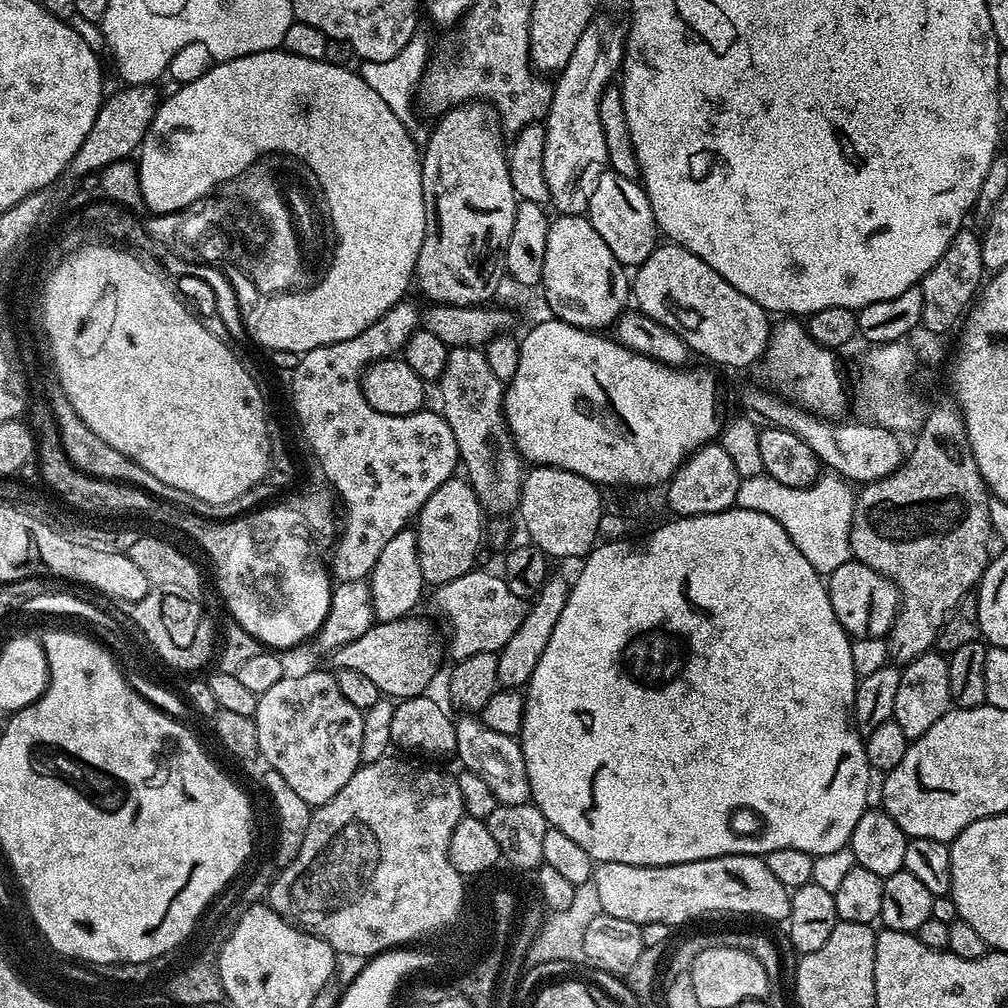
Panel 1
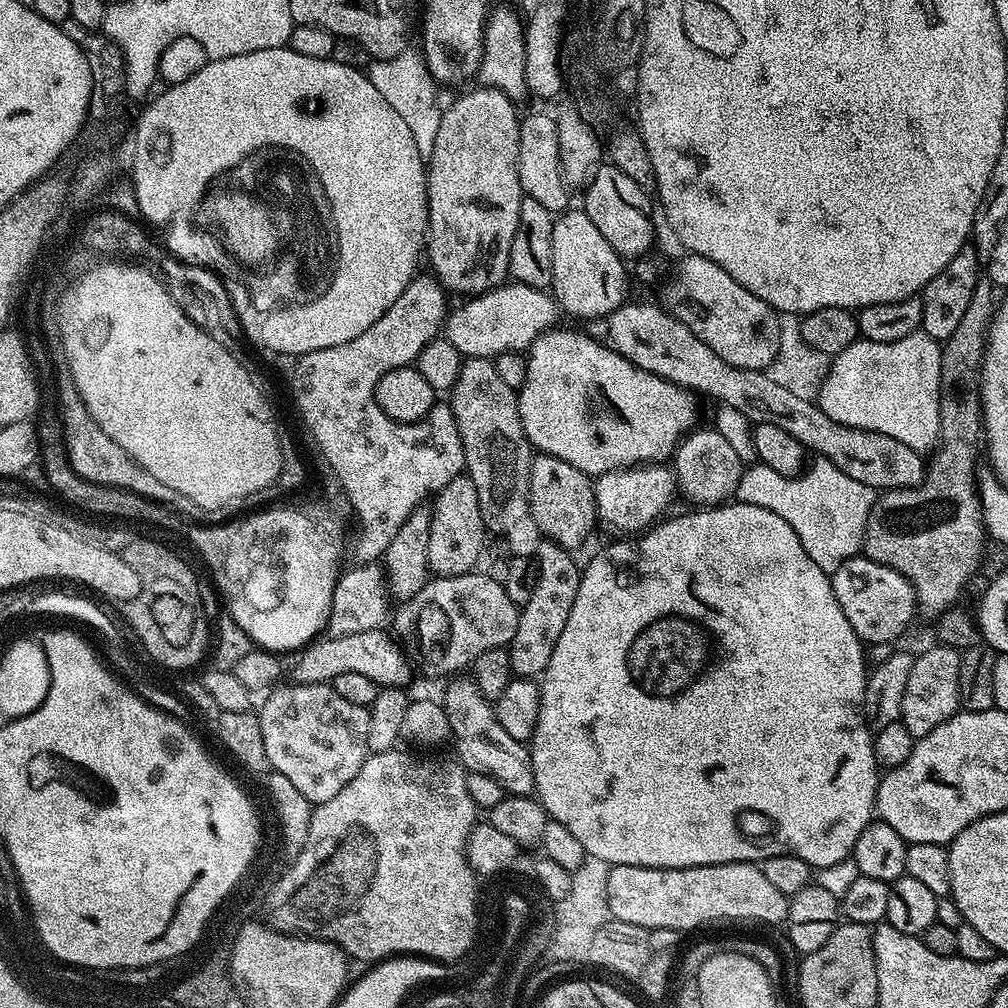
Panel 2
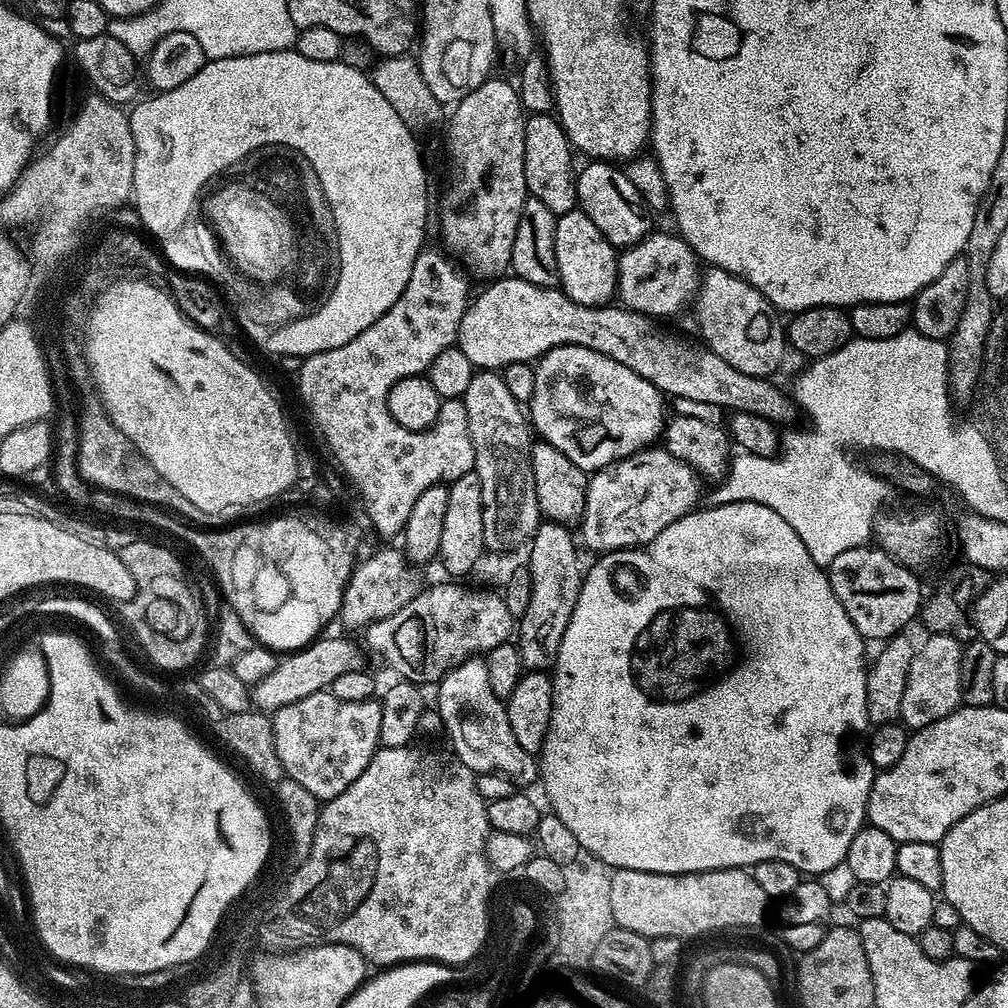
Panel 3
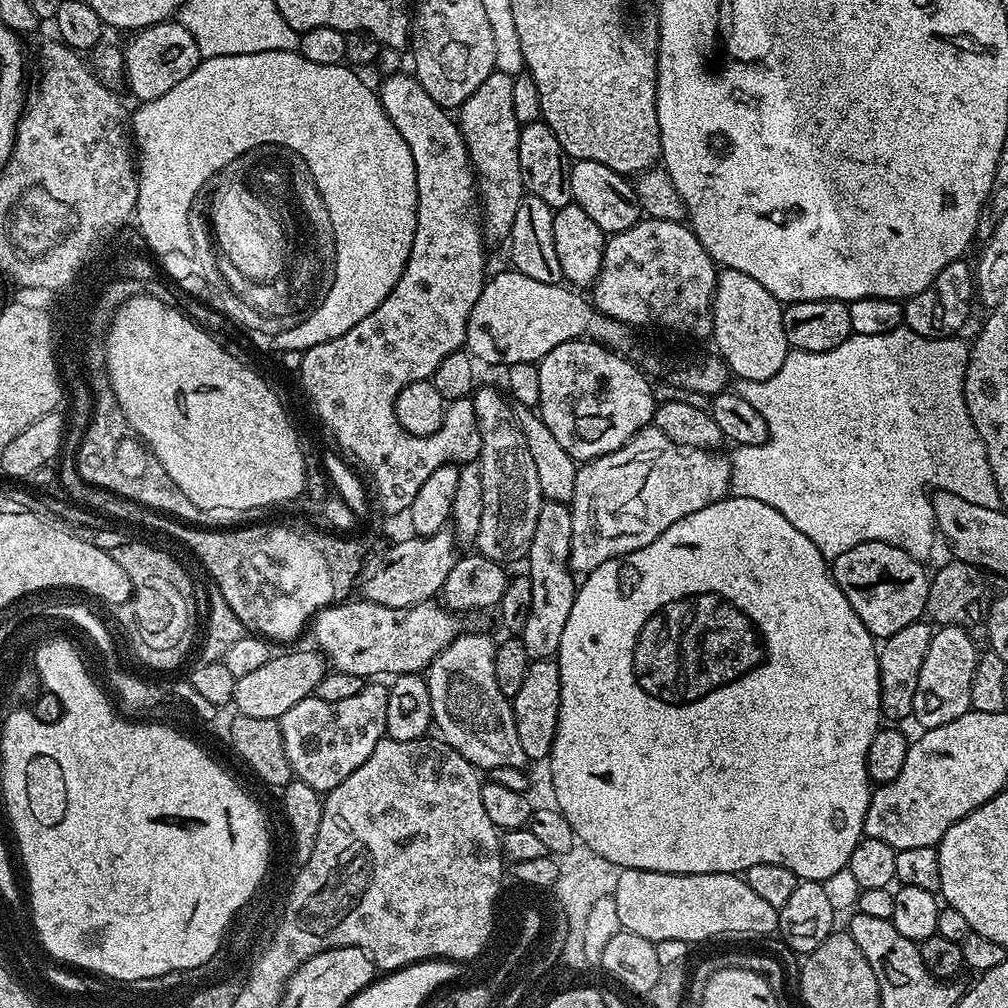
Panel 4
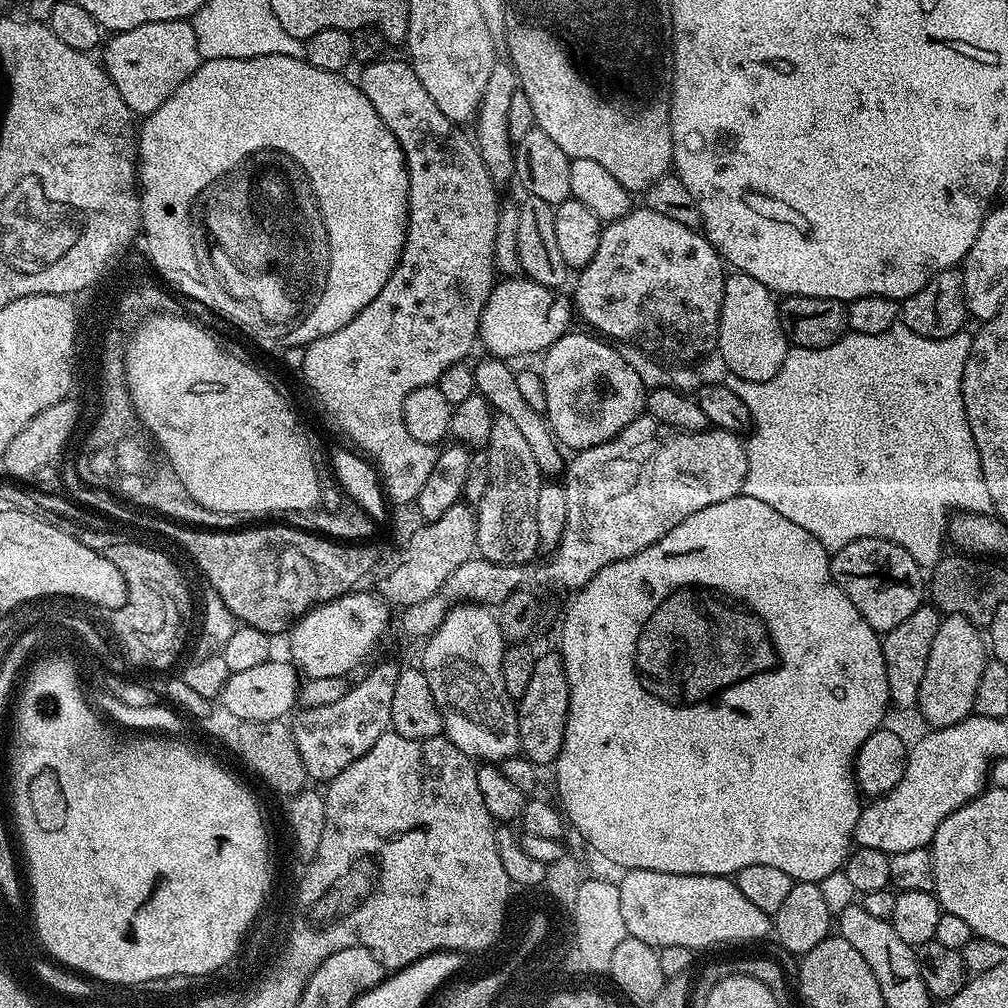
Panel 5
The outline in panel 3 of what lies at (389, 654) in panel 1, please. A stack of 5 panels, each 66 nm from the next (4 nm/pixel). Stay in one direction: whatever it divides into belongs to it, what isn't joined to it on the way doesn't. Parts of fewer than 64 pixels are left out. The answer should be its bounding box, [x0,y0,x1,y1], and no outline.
[250,636,361,714]

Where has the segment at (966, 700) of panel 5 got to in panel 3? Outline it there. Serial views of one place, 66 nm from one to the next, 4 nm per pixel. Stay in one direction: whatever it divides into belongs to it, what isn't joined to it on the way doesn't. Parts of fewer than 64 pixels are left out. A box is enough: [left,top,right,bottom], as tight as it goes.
[900,634,964,730]

